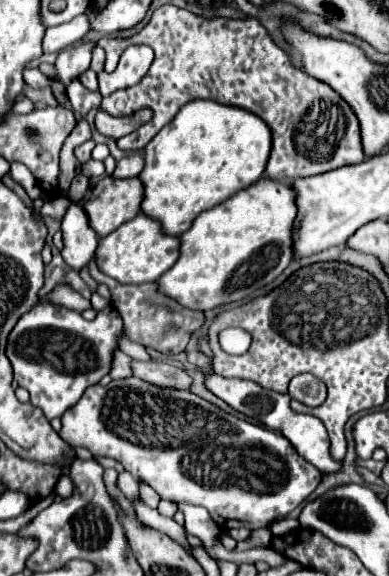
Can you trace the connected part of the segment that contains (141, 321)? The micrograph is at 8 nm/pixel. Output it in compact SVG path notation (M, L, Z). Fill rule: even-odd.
M94 260L88 264L92 278L96 278L100 284L106 284L112 292L112 306L118 310L118 314L124 320L124 334L128 334L130 340L154 348L166 356L176 356L186 350L190 338L196 330L200 330L206 322L204 312L186 310L182 306L176 306L176 302L170 302L170 298L156 292L156 284L138 284L138 286L126 286L120 282L114 282L112 278L106 278L104 274L98 274L94 270Z

